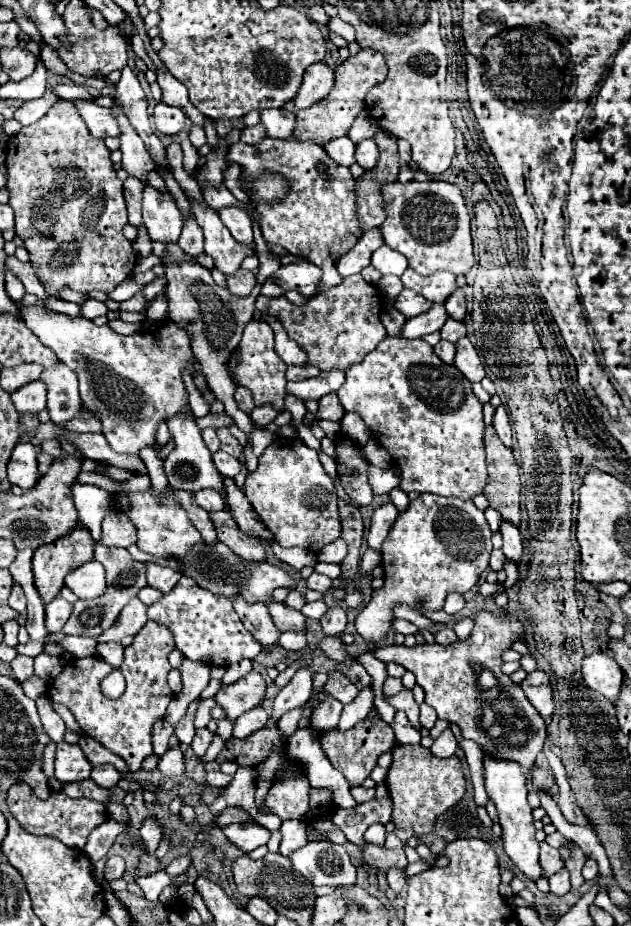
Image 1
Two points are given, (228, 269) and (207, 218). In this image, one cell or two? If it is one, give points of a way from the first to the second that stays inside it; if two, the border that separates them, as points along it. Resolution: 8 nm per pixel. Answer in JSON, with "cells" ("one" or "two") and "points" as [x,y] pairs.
{"cells":"one","points":[[219,255]]}

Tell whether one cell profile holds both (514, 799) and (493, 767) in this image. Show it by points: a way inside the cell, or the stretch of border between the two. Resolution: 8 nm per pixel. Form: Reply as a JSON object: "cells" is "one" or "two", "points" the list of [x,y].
{"cells":"one","points":[[503,783]]}

